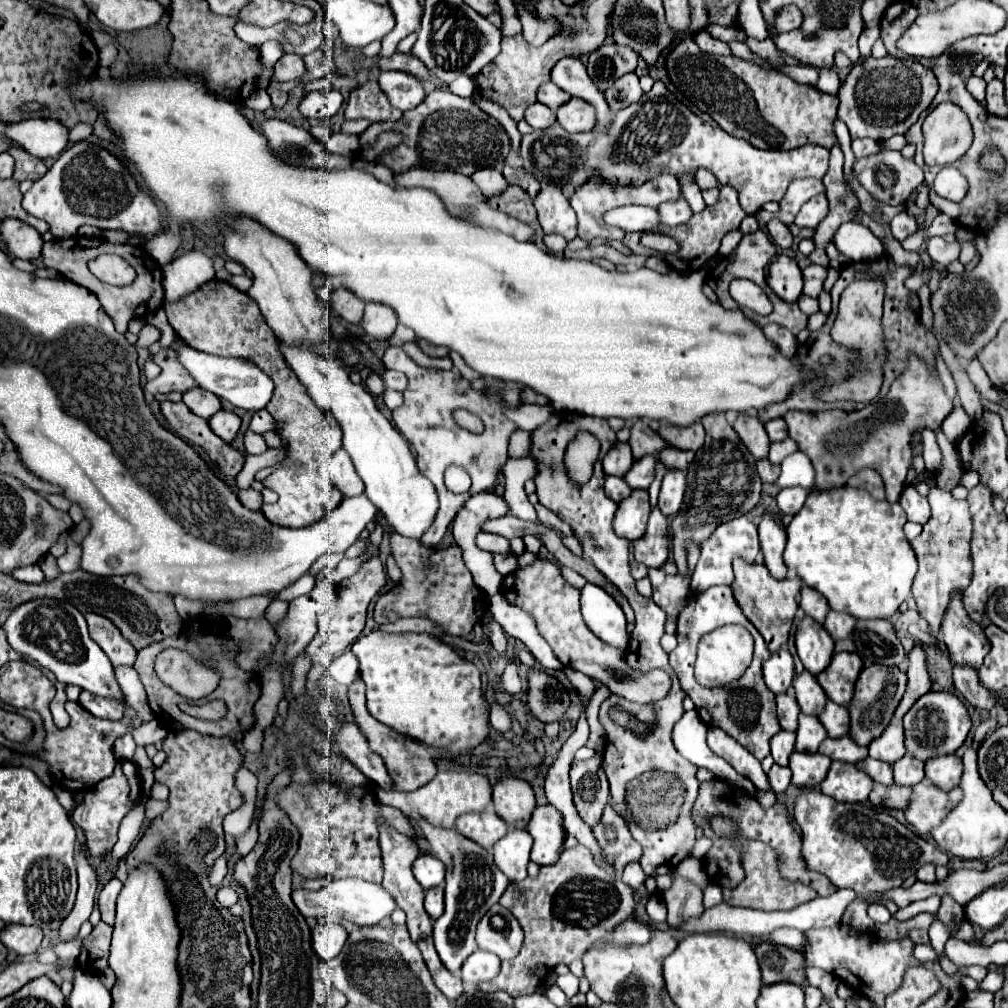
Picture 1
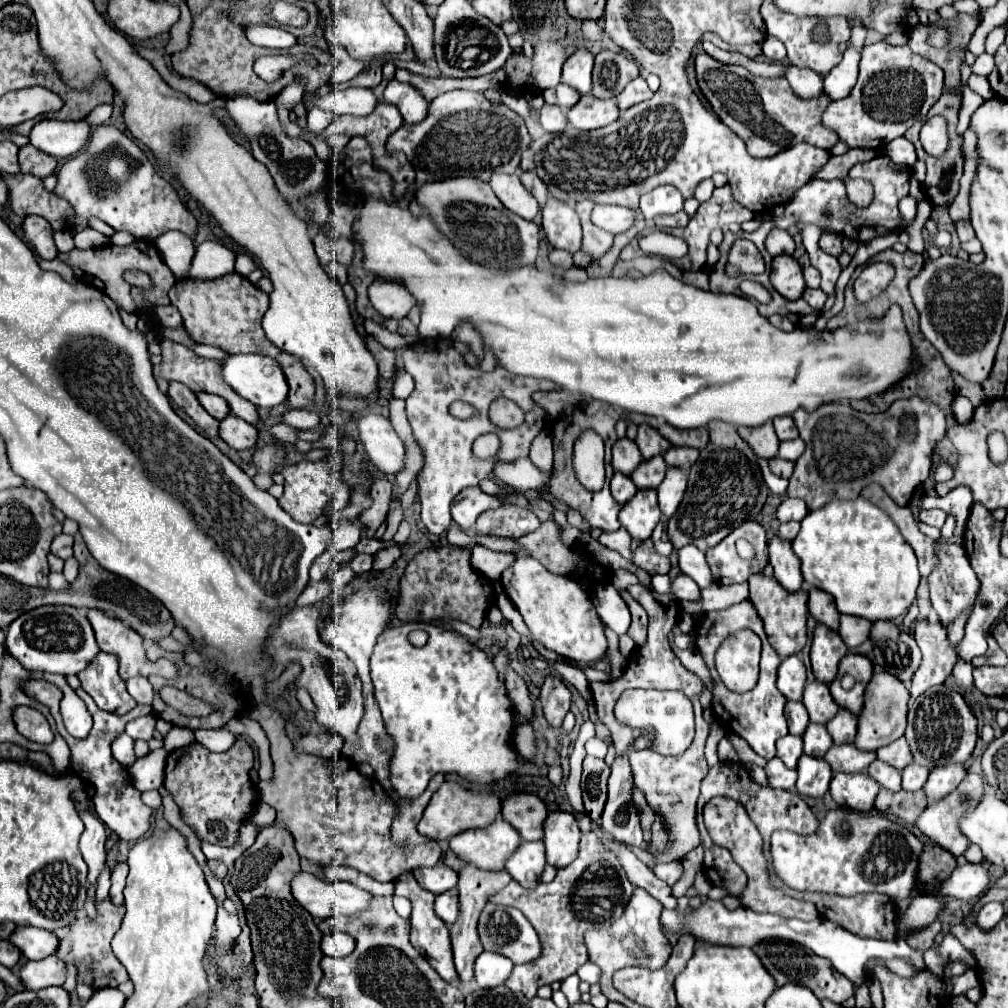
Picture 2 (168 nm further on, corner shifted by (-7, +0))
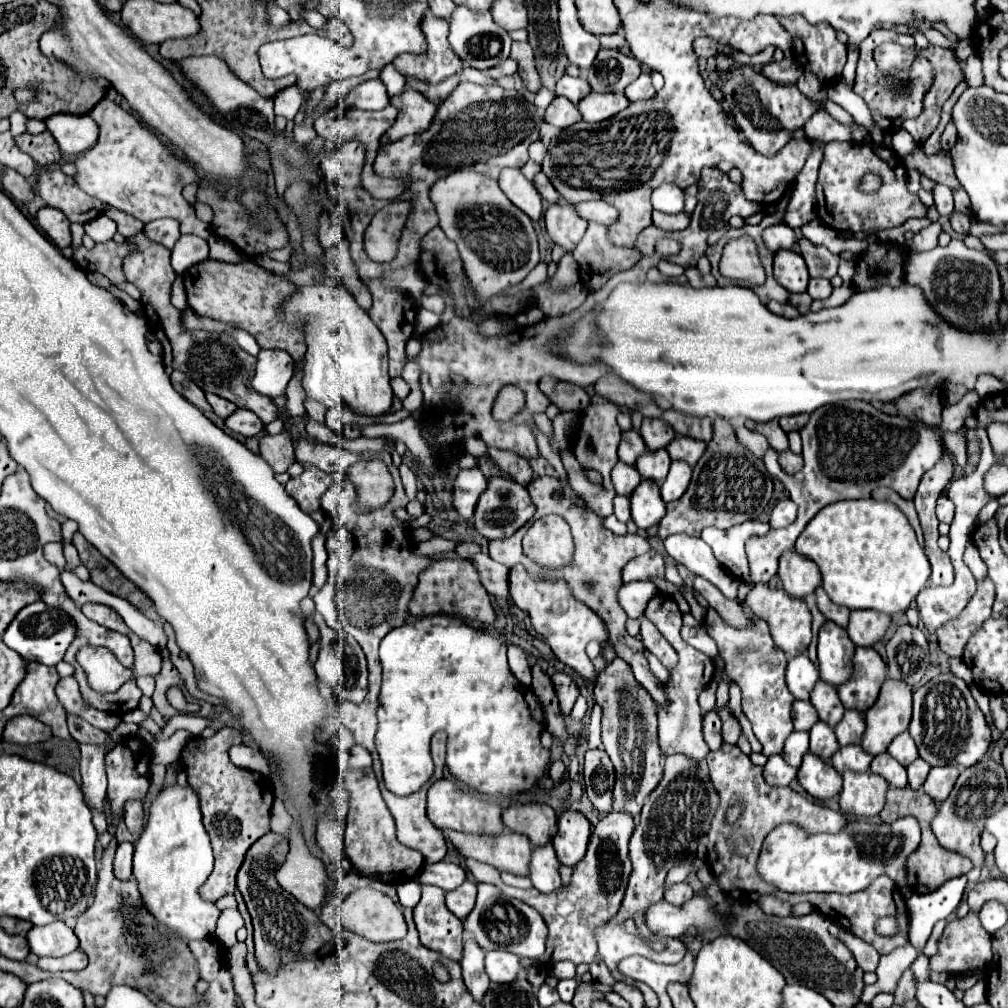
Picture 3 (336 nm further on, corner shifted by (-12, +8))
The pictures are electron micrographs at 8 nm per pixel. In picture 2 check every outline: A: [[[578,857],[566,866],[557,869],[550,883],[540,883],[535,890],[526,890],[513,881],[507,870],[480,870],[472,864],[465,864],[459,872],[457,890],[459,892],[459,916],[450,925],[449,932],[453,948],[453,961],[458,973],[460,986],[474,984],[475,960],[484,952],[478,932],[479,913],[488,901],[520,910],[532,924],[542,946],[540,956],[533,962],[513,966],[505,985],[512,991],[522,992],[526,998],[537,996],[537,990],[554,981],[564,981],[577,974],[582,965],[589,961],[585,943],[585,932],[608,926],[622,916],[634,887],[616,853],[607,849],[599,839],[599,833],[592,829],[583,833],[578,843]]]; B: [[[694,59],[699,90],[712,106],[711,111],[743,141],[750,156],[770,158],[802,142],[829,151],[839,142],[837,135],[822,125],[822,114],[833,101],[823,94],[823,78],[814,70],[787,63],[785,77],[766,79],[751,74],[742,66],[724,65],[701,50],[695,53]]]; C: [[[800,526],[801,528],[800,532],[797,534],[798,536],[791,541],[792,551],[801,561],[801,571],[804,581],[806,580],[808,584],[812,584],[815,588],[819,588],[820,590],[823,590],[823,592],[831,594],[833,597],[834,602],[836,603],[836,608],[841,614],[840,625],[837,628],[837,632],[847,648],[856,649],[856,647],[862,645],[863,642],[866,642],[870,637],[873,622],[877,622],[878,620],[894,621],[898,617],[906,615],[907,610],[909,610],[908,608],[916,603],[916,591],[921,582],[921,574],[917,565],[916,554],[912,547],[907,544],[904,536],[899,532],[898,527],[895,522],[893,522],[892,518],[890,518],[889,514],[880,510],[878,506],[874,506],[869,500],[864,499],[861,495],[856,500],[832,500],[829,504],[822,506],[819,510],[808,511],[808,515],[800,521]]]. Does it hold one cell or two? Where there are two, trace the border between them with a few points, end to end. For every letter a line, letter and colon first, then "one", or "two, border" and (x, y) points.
A: two, border (512, 881), (491, 895), (488, 898), (489, 900)
B: two, border (785, 77), (791, 89), (803, 99), (812, 99), (822, 94)
C: two, border (841, 614), (848, 613), (865, 617), (872, 623)

